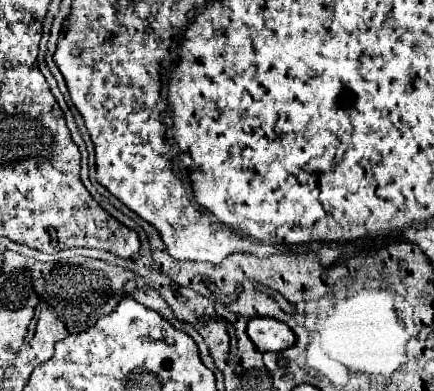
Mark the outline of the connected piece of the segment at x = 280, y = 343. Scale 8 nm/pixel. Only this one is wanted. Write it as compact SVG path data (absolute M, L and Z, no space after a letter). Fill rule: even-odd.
M252 318L246 334L260 352L280 352L290 348L296 340L294 332L284 322L274 318Z

